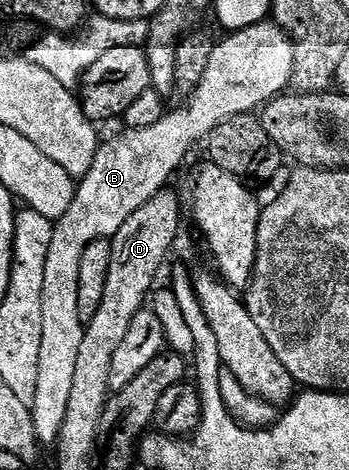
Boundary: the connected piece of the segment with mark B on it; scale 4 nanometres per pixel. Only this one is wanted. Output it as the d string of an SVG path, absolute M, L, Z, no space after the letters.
M266 20L232 31L222 42L220 39L214 45L207 72L203 72L199 88L195 88L195 92L188 95L186 102L189 103L182 110L170 109L159 120L159 124L151 124L151 128L138 130L122 129L122 134L115 135L110 142L102 141L98 145L91 172L87 172L76 183L71 208L67 208L67 212L53 222L51 248L47 248L47 264L43 264L43 340L39 344L39 384L31 407L35 436L42 447L53 448L57 445L63 416L67 416L67 403L71 400L71 383L75 376L79 344L83 344L85 326L79 312L79 272L83 252L95 241L112 239L119 232L119 228L127 224L127 216L131 216L131 212L139 212L143 204L150 202L160 190L166 189L170 185L169 177L184 164L185 153L196 142L204 143L216 126L240 114L254 113L282 93L293 81L294 64L293 40L276 22Z

